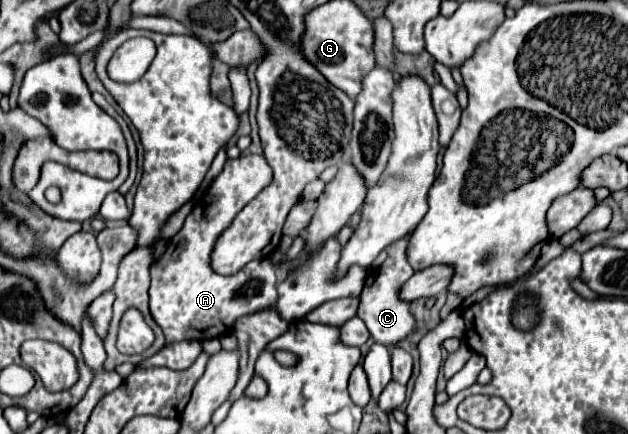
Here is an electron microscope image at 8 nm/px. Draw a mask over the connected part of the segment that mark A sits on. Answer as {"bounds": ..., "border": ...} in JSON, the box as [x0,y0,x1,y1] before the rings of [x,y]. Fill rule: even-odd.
{"bounds":[149,154,277,344],"border":[[[247,154],[227,160],[223,172],[213,180],[205,196],[193,206],[179,234],[167,242],[167,250],[151,266],[149,310],[165,334],[165,344],[217,338],[229,332],[237,318],[275,304],[277,276],[271,260],[251,260],[251,264],[243,266],[239,274],[233,276],[215,274],[209,266],[211,250],[219,234],[271,180],[273,170],[265,156]]]}

